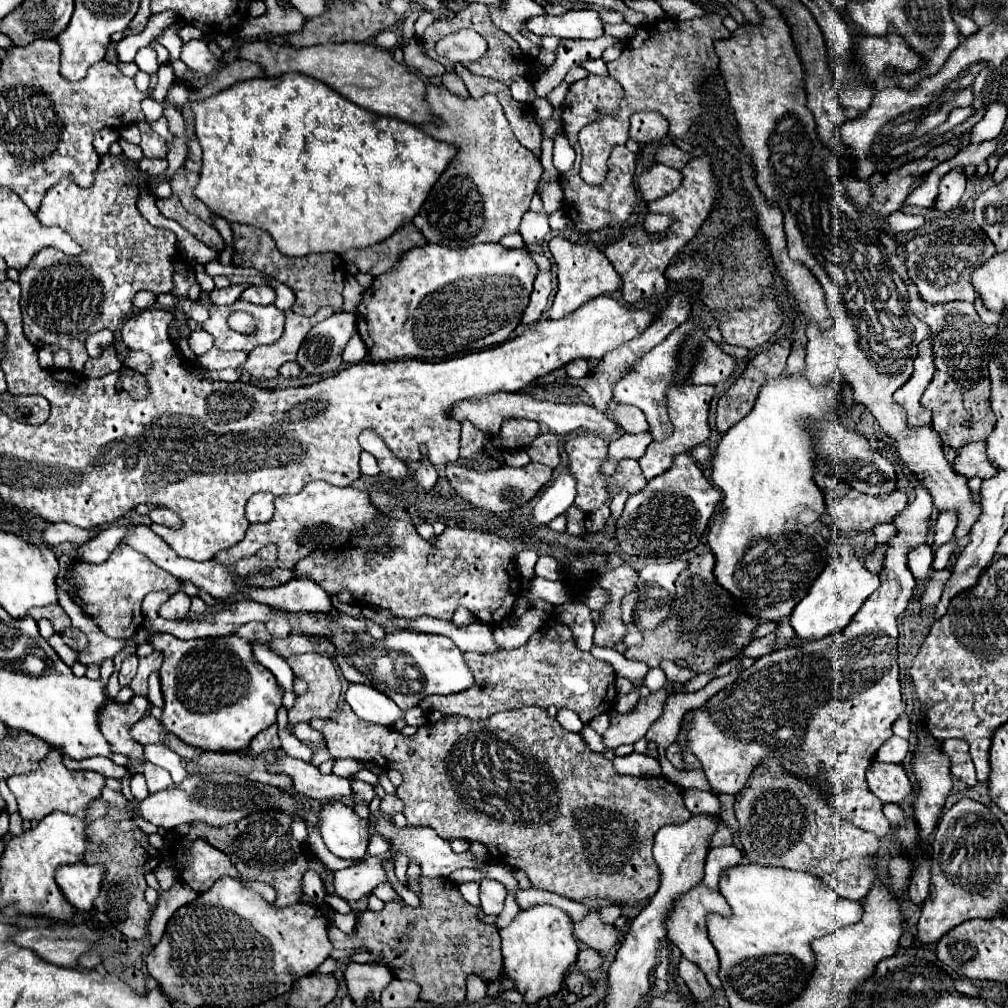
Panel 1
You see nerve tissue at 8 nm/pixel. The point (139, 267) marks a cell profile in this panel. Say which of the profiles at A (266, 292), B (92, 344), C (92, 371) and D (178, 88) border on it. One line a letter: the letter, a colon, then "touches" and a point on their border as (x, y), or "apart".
A: apart
B: touches (94, 333)
C: touches (84, 364)
D: touches (173, 105)

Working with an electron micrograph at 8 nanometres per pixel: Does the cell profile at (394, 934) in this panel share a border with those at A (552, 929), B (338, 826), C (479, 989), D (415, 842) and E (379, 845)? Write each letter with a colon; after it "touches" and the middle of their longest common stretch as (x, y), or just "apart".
A: touches (501, 952)
B: apart
C: touches (466, 982)
D: touches (434, 877)
E: apart

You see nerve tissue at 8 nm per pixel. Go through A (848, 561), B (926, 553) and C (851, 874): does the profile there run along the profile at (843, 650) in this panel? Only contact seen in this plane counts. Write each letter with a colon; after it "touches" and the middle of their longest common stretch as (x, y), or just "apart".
A: touches (852, 616)
B: touches (907, 561)
C: touches (816, 785)

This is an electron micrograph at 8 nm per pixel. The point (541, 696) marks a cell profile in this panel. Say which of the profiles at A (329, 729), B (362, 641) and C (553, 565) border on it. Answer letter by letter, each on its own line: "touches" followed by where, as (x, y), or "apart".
A: touches (496, 712)
B: touches (457, 691)
C: apart

